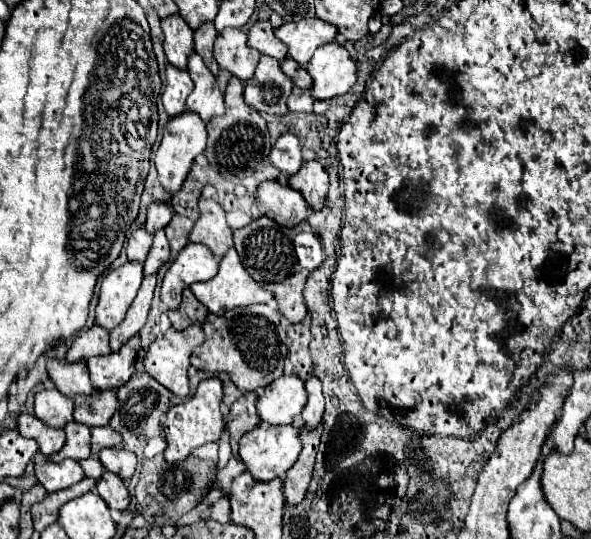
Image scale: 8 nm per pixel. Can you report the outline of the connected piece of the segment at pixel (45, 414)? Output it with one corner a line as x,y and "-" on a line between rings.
43,389
35,395
35,415
49,427
63,429
73,419
73,399
55,389

